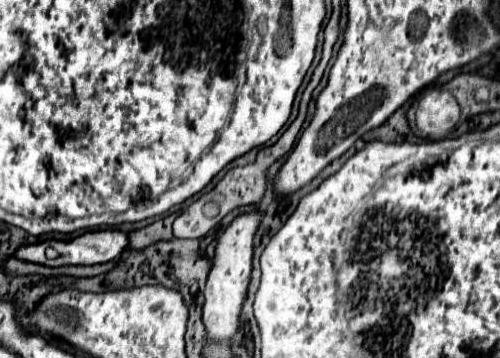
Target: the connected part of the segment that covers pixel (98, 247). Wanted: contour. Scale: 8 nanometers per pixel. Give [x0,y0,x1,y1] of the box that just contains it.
[16,230,128,266]

